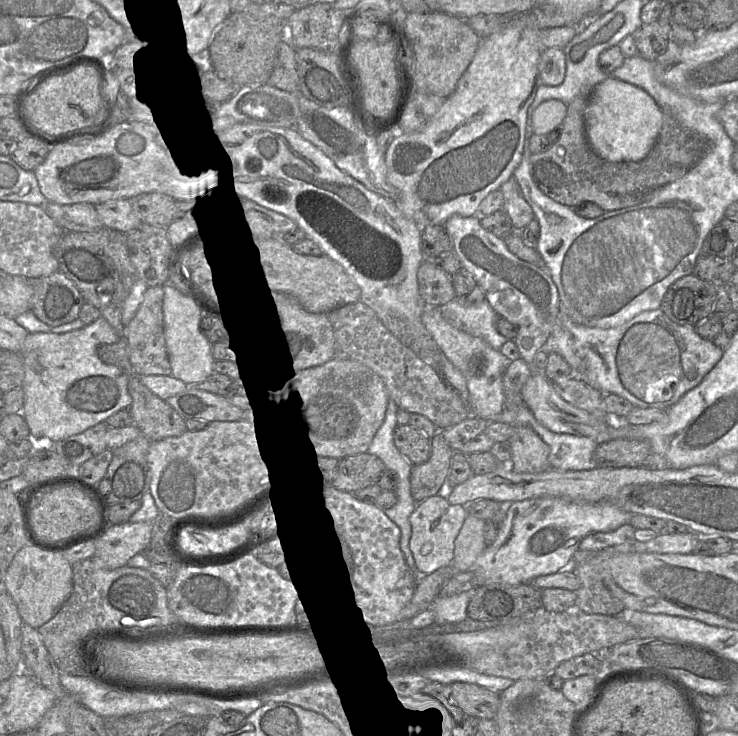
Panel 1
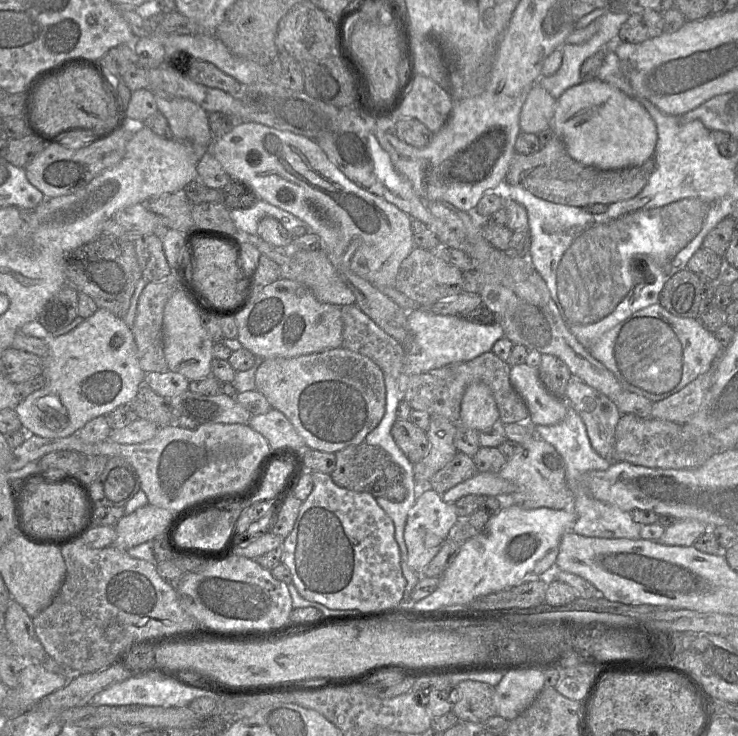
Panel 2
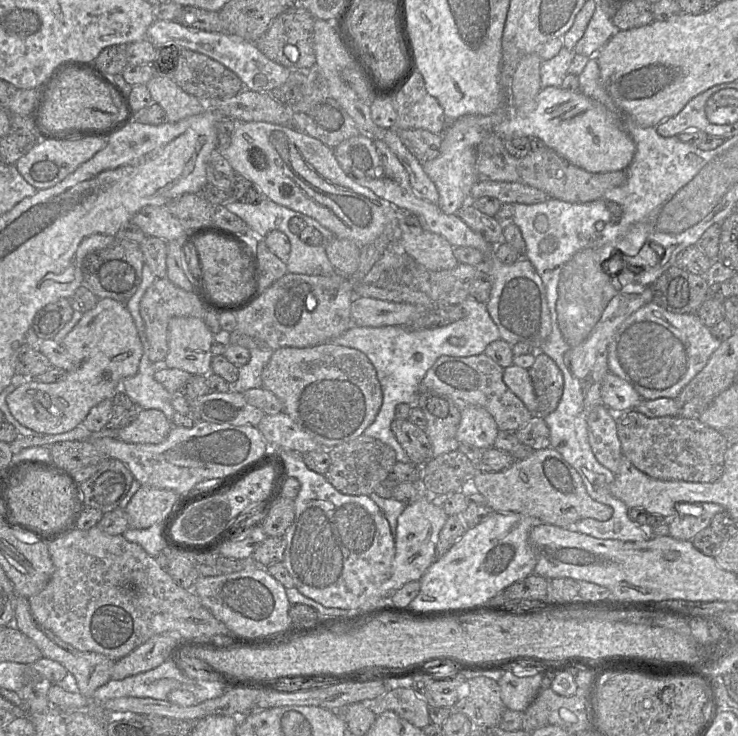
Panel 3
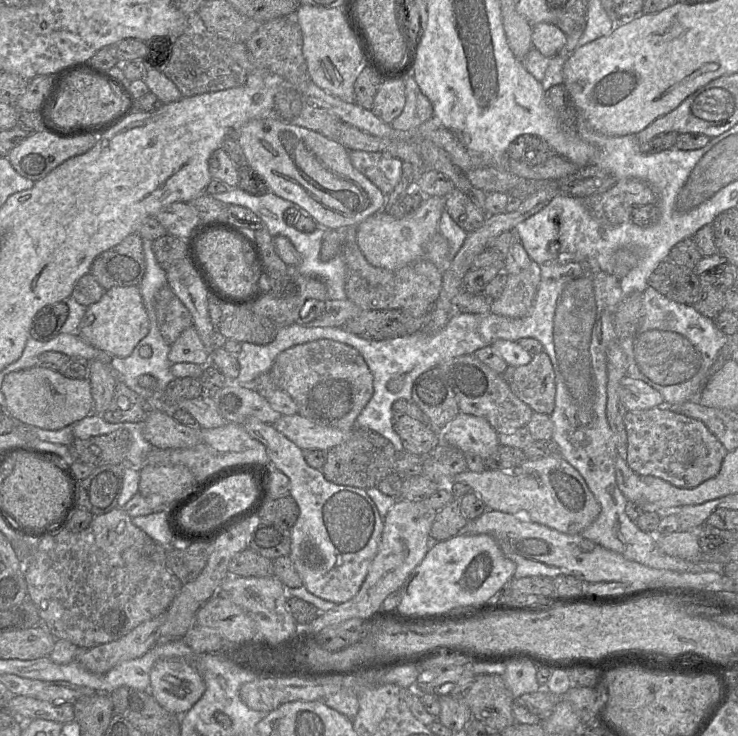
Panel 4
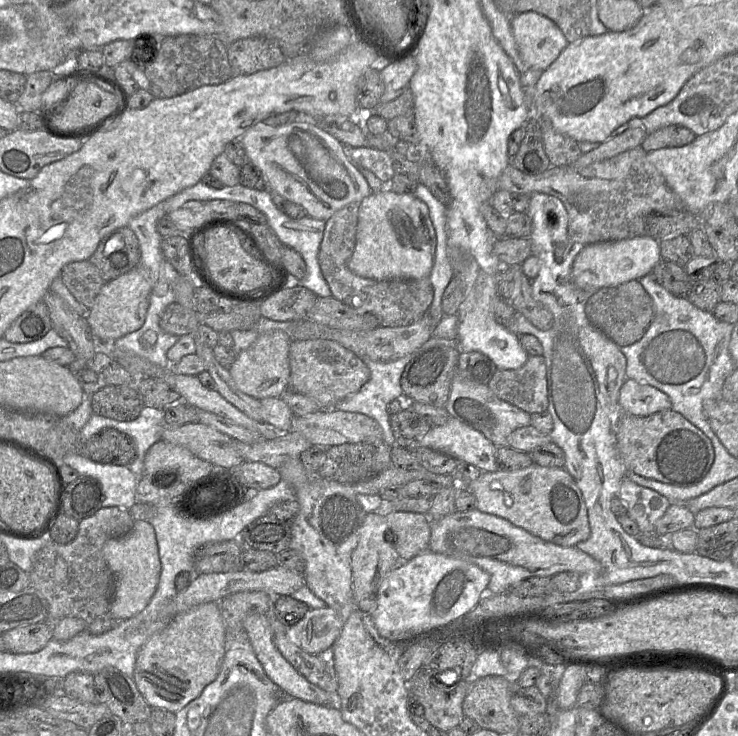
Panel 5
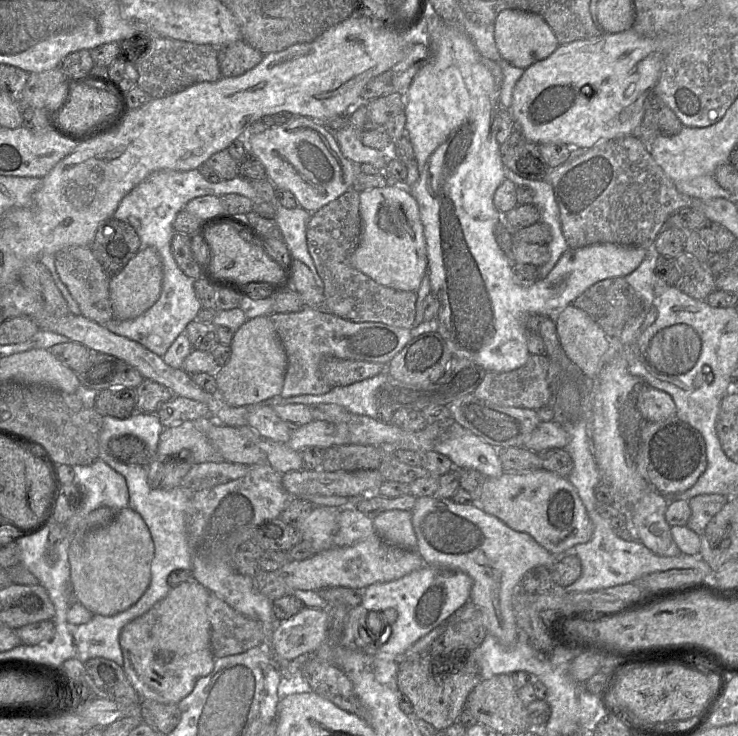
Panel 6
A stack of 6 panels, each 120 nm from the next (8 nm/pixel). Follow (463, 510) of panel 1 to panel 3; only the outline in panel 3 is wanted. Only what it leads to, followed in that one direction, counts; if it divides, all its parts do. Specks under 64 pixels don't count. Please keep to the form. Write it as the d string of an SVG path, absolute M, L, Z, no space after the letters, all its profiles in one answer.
M426 494L413 504L407 505L397 521L395 556L391 567L390 578L379 589L382 602L390 601L391 595L404 584L420 580L425 571L436 560L436 544L439 532L444 526L448 515L442 507L435 506L428 500Z

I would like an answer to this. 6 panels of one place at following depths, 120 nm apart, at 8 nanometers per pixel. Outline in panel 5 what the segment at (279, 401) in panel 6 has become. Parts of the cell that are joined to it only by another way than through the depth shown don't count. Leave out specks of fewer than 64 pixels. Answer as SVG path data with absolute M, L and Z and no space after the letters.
M410 355L391 362L373 361L364 359L364 363L370 369L370 379L359 391L353 393L336 403L333 408L340 411L348 411L365 414L374 419L382 429L382 439L392 448L396 446L395 438L391 428L390 415L387 412L387 405L395 399L403 399L404 392L401 387L401 376L405 366L410 360Z

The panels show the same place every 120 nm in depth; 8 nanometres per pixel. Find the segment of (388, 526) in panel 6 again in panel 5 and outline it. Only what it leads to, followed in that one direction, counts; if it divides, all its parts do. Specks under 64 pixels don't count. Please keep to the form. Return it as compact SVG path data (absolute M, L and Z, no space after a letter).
M394 511L385 515L401 561L429 550L430 520L426 514Z

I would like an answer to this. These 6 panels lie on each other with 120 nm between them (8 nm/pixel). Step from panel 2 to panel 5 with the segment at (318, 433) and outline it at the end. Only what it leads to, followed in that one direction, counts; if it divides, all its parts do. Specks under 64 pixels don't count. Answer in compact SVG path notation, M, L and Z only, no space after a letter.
M326 339L292 340L289 362L289 388L313 398L321 409L333 408L342 399L356 393L371 376L370 369L360 357L339 343Z

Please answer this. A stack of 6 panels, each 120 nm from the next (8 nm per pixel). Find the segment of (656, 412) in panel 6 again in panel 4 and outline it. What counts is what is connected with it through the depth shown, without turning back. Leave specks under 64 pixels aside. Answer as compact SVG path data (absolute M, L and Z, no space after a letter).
M624 376L620 381L619 397L626 411L641 411L665 404L659 391L642 380Z

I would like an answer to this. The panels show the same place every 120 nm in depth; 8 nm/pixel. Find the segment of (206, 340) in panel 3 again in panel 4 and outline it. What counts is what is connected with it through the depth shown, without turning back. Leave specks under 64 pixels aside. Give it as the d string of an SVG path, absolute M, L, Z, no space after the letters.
M193 326L185 329L170 346L168 360L171 364L189 362L201 366L210 363L210 356Z

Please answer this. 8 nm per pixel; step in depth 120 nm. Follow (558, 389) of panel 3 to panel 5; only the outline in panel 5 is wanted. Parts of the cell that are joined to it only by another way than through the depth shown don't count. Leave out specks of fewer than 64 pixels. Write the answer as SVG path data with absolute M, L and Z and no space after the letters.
M543 355L529 356L526 363L518 369L497 369L487 385L498 398L517 406L529 414L542 413L548 409L547 369Z

